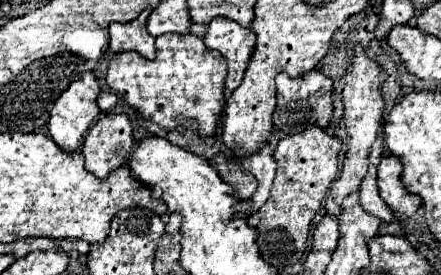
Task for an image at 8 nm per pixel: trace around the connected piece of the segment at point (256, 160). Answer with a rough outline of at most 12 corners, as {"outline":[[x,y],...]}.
{"outline":[[271,145],[245,155],[239,165],[259,181],[251,197],[253,209],[235,217],[249,217],[269,199],[275,159]]}

